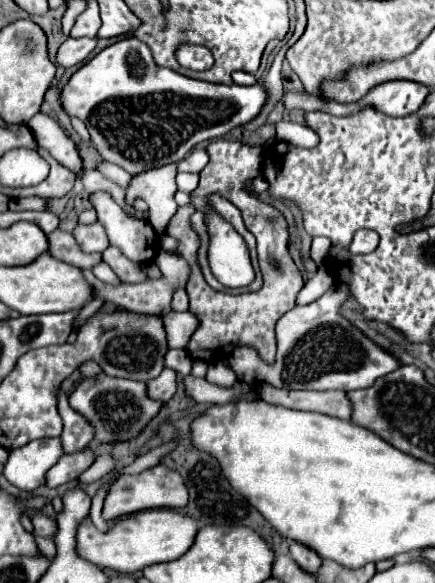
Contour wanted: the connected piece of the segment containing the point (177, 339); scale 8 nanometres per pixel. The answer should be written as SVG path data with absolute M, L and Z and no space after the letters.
M190 310L186 312L168 312L164 318L164 326L168 332L168 346L170 348L186 348L192 334L198 330L200 320Z

